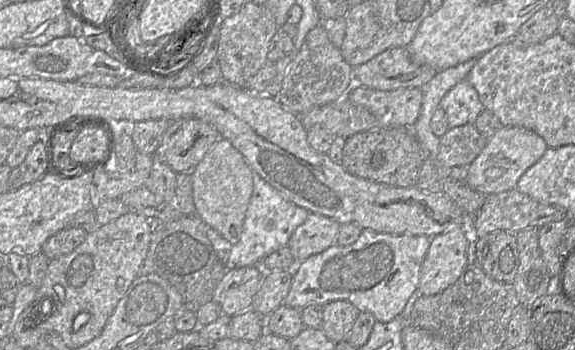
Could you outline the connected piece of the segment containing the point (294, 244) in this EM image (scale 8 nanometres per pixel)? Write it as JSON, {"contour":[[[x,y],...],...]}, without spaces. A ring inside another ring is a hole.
{"contour":[[[309,213],[307,219],[290,236],[287,247],[296,262],[301,262],[312,255],[321,253],[336,243],[341,224],[326,216]]]}

